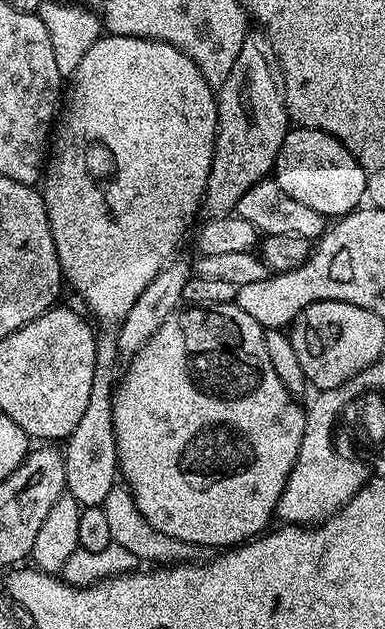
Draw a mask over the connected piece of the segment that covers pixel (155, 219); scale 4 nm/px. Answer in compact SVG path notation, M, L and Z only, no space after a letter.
M105 34L98 38L96 43L86 50L81 64L70 79L70 84L72 84L72 96L69 99L67 96L66 99L68 112L64 115L64 124L61 127L59 124L55 132L54 146L51 148L50 158L42 176L42 194L50 221L50 233L54 237L63 278L67 286L69 283L84 298L85 305L92 310L91 318L123 321L130 313L130 309L134 309L134 301L142 297L142 289L146 289L146 285L154 281L160 268L177 254L176 246L179 245L180 238L187 233L188 222L195 217L196 211L198 215L201 210L216 144L217 92L206 81L206 77L202 77L198 65L194 65L194 61L186 57L186 53L174 49L174 45L169 43L133 35Z

